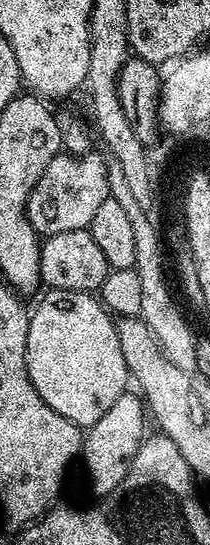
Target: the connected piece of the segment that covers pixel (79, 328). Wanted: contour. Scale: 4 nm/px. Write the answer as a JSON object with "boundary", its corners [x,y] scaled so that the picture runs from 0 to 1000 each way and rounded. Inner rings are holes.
{"boundary":[[[271,528],[214,538],[190,560],[148,567],[133,589],[124,666],[143,701],[162,716],[200,723],[200,738],[219,738],[238,752],[414,789],[448,774],[467,774],[467,767],[486,767],[486,760],[505,760],[505,752],[524,752],[524,745],[543,745],[562,728],[595,725],[605,712],[590,710],[619,705],[600,657],[581,657],[581,635],[552,611],[552,587],[443,538]]]}

